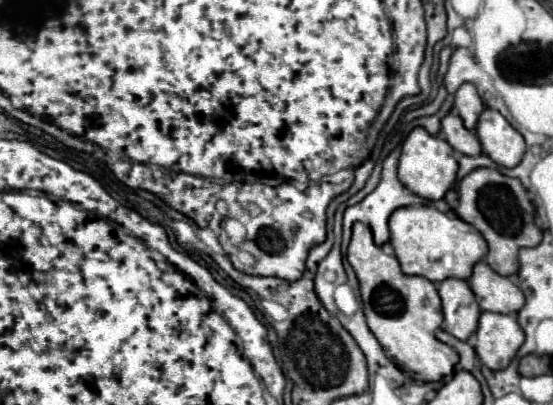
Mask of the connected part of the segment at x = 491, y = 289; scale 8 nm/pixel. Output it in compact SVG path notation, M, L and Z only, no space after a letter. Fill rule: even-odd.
M478 262L474 266L474 274L468 280L472 292L482 310L514 314L524 306L524 294L518 286L514 286L508 278L492 272L488 264Z

